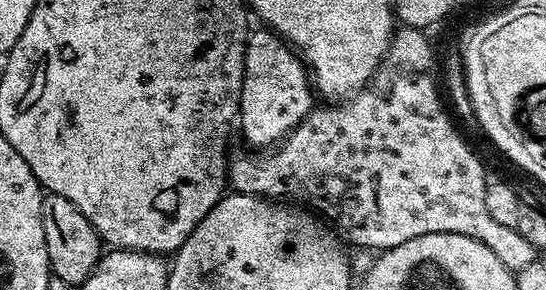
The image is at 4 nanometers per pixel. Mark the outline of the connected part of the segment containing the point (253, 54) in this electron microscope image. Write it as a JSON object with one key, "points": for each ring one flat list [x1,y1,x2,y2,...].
{"points":[[265,28,246,38,244,75,238,104,237,120,242,121,242,137,250,147,273,147,285,141,288,134,315,108,315,90,308,66,277,33]]}

